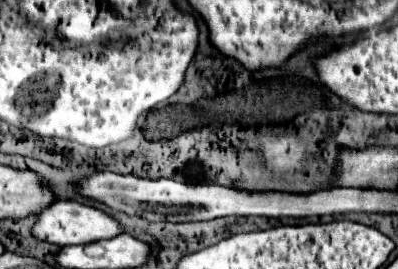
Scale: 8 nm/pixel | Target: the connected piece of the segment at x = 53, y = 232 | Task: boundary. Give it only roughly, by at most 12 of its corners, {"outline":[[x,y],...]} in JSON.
{"outline":[[57,201],[37,213],[35,239],[59,247],[111,239],[121,227],[95,207]]}

